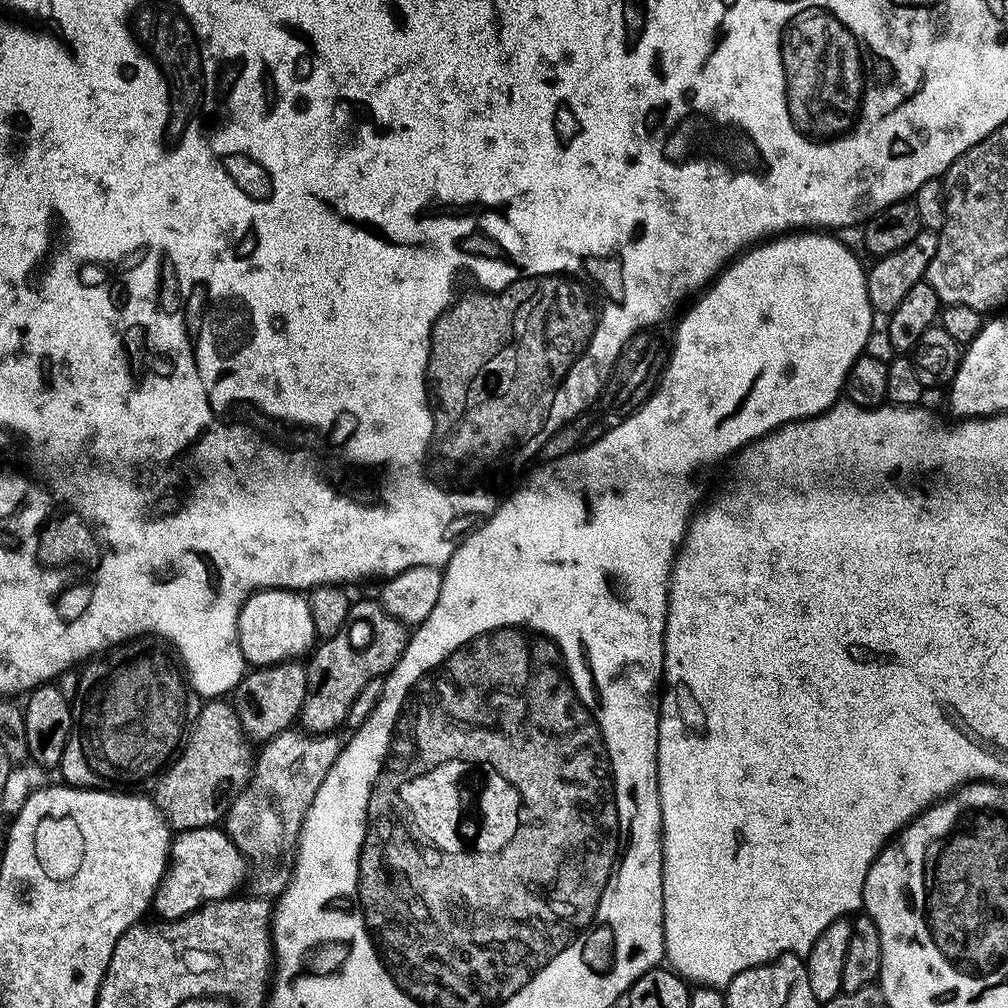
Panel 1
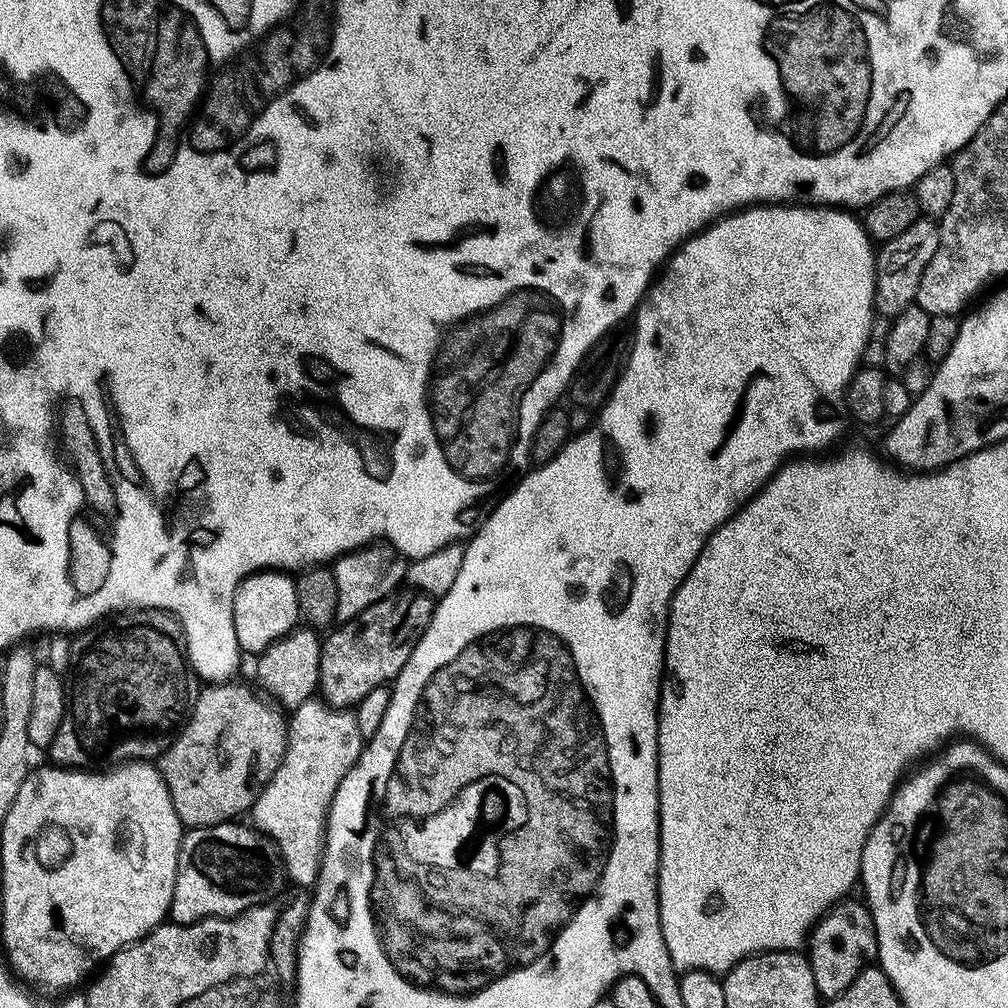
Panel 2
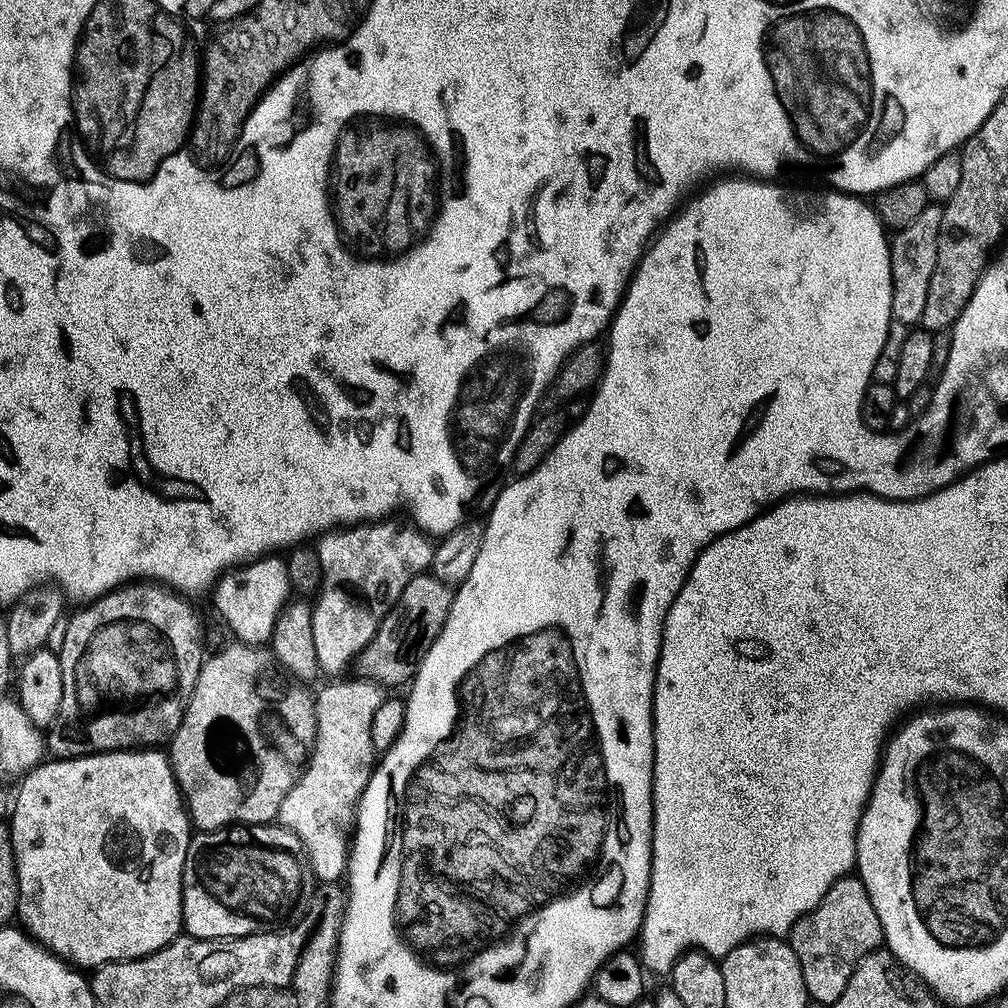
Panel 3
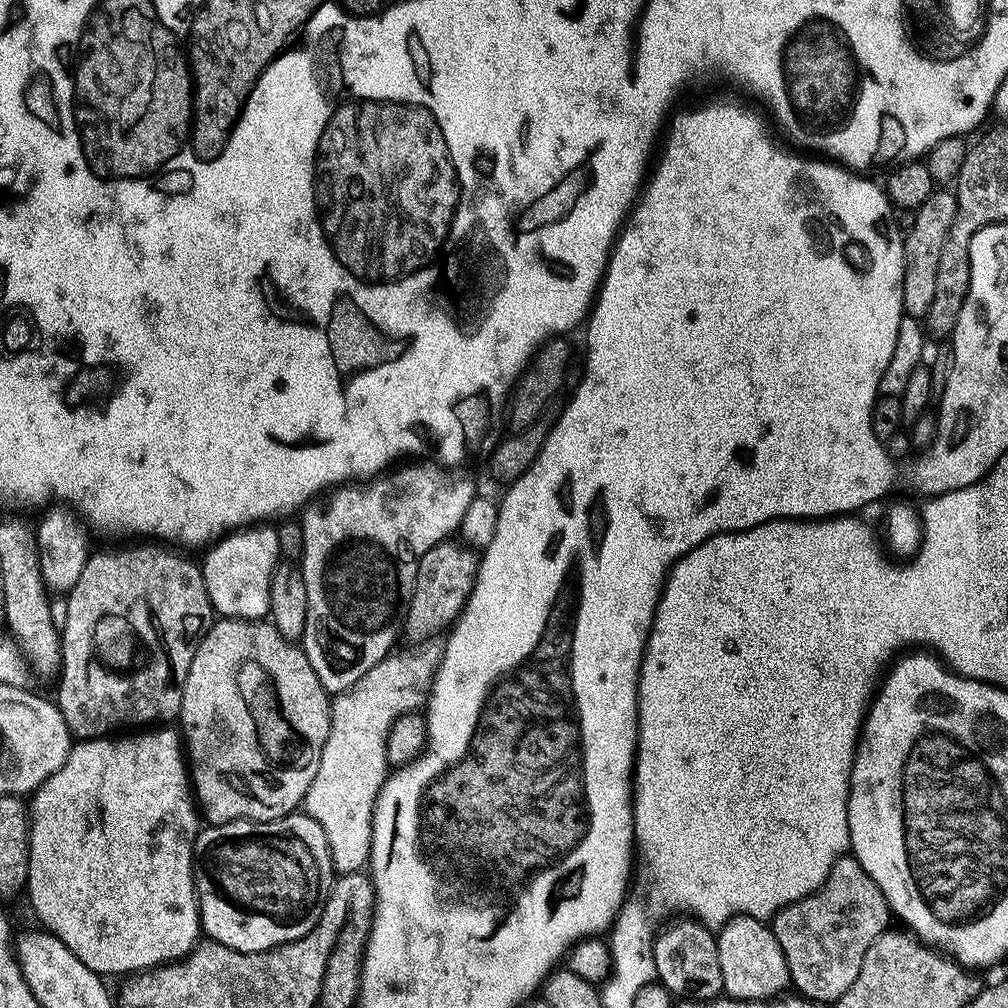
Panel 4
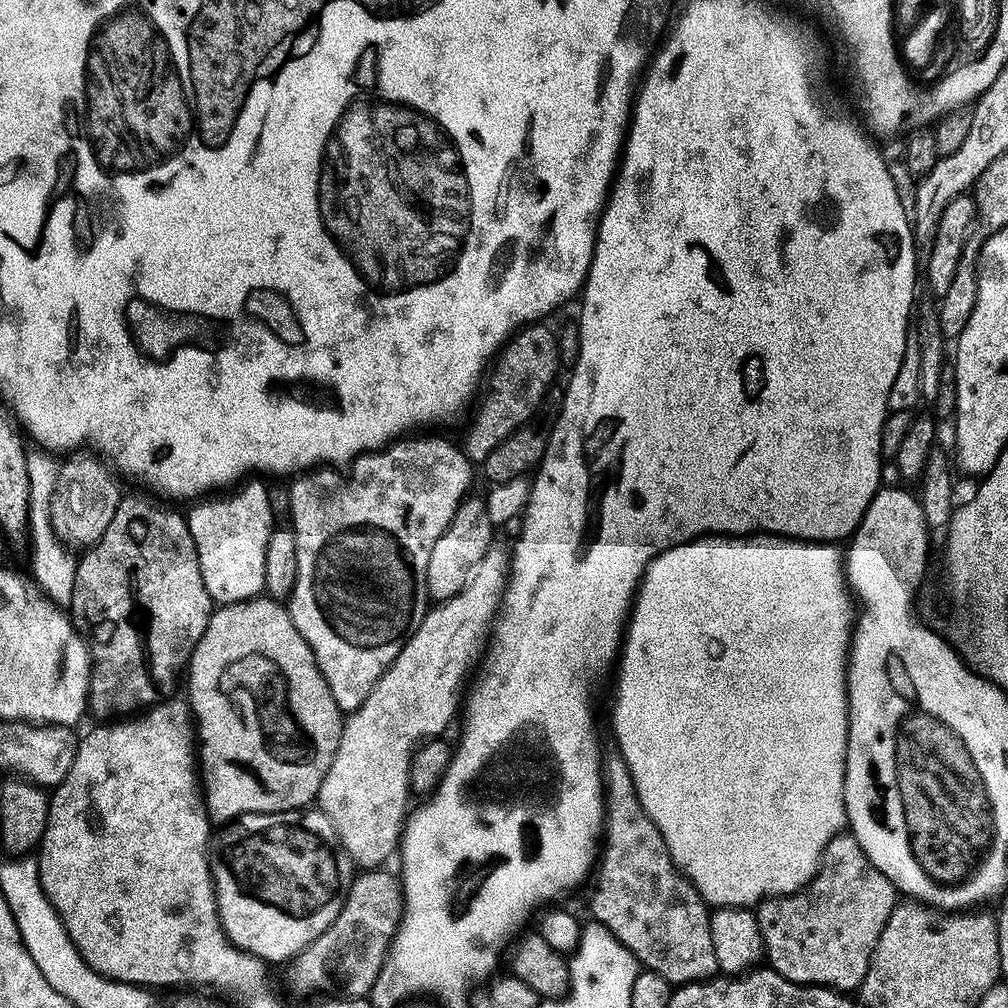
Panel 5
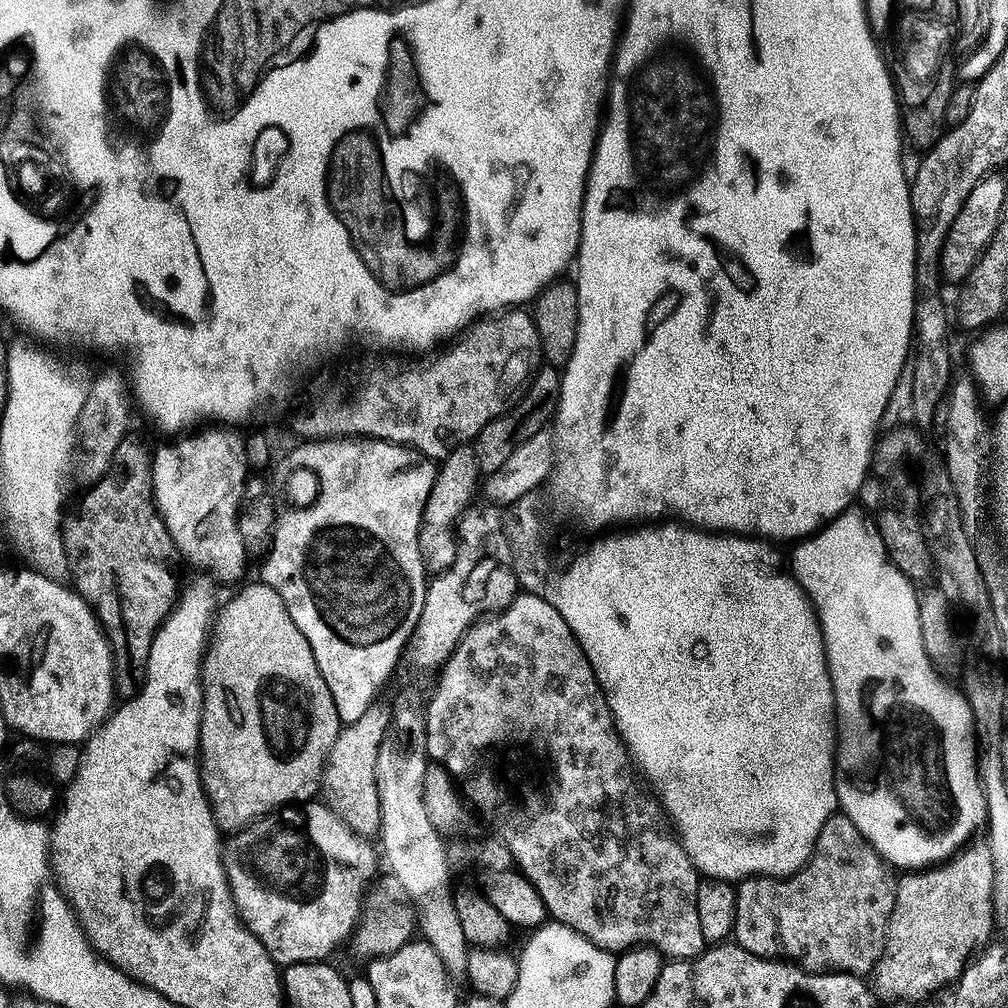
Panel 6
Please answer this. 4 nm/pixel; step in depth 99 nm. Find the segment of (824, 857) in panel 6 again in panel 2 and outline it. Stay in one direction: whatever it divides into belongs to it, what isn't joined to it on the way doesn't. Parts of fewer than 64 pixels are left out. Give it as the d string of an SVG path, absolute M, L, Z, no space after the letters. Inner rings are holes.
M845 898L832 905L821 916L806 941L806 955L814 970L816 989L825 1001L833 1000L862 970L869 967L877 959L878 938L874 918L870 914L867 903L859 899Z

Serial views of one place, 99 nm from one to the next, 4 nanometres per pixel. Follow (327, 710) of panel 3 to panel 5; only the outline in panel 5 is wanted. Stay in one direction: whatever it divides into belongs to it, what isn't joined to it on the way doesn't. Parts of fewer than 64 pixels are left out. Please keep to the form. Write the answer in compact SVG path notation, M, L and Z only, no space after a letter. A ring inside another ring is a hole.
M493 546L489 548L488 553L482 558L482 562L472 572L472 577L468 579L468 585L458 594L454 594L454 598L439 601L435 606L423 613L422 619L412 630L412 636L406 642L406 646L402 646L402 650L398 654L398 658L394 658L394 662L382 674L382 678L374 686L374 690L370 690L370 694L366 698L366 702L362 702L362 706L354 709L345 719L344 729L342 730L342 738L338 742L338 750L334 754L334 762L330 762L330 770L326 770L326 778L322 778L322 786L318 797L319 811L326 814L326 818L330 818L330 822L334 826L334 830L338 834L340 844L343 846L348 857L352 859L353 865L360 870L376 870L384 864L388 859L393 859L394 853L397 851L402 825L406 819L406 809L409 807L408 796L410 797L410 769L412 766L412 753L416 751L418 745L425 738L440 738L445 735L444 731L448 728L448 723L452 720L452 715L456 712L456 691L460 688L460 679L464 676L464 671L468 668L468 663L472 660L472 655L480 646L480 639L489 635L490 629L499 613L500 605L504 598L504 586L508 582L508 570L510 567L510 552L507 547L499 548Z

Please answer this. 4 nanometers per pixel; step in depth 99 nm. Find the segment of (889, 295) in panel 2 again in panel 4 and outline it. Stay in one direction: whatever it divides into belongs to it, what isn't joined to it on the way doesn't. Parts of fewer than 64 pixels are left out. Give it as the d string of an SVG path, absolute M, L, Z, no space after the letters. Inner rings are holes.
M934 190L912 217L912 229L907 229L904 237L902 308L909 316L923 318L928 315L934 299L934 280L938 278L938 260L942 254L944 239L956 217L955 191Z

